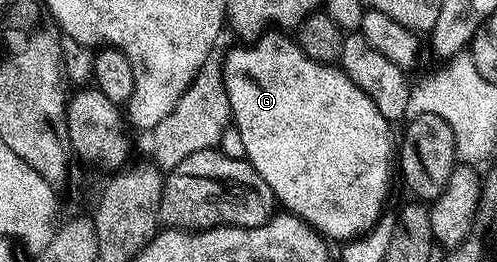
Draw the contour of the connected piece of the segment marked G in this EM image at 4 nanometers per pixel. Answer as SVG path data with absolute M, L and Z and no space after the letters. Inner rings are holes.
M268 30L254 42L244 43L242 45L244 48L235 46L228 52L223 72L224 86L228 92L228 105L231 107L233 127L241 134L242 145L245 146L245 158L251 163L253 170L257 170L257 174L261 174L261 178L265 178L265 182L269 182L269 190L273 190L276 201L282 207L284 204L287 207L284 209L290 215L300 216L306 224L310 224L316 232L324 237L330 238L332 241L335 239L341 240L340 242L348 242L370 231L385 212L383 203L386 202L387 191L391 188L391 172L393 176L392 125L383 117L381 110L377 110L377 106L373 106L373 102L369 102L369 98L364 92L343 73L342 68L330 64L317 63L316 60L309 58L300 50L298 43L292 37L290 40L287 36L290 35L284 34L279 30Z

